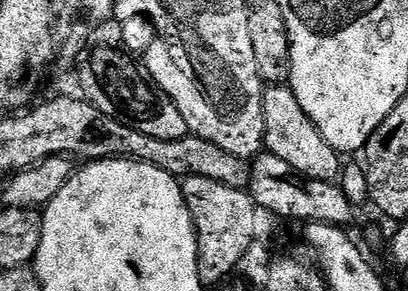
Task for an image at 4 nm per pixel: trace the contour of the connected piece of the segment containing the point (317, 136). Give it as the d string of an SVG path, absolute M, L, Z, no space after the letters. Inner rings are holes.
M280 83L269 84L262 99L262 115L265 116L264 149L267 152L290 163L290 167L294 167L294 171L298 171L303 177L335 182L341 176L341 154L330 147L330 143L326 143L318 127L314 127L310 115L302 111L302 103L298 103L292 88Z

